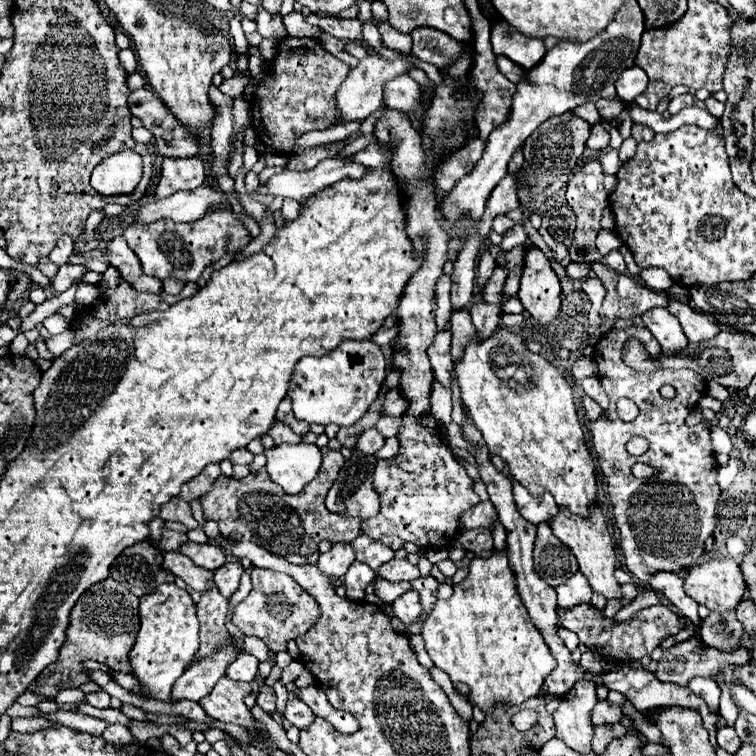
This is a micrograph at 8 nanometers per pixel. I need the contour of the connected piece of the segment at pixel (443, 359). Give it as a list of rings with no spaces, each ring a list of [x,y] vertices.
[[[437,330],[435,340],[431,342],[431,348],[427,348],[427,356],[431,362],[431,368],[435,372],[435,378],[449,388],[451,384],[451,370],[453,370],[453,362],[449,356],[449,346],[451,346],[451,330]]]

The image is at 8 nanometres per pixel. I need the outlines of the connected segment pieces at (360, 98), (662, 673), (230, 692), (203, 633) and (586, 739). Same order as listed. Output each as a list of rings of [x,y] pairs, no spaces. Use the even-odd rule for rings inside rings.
[[[370,54],[363,58],[357,68],[353,68],[347,76],[347,80],[341,84],[339,92],[337,92],[337,122],[335,124],[345,124],[345,122],[361,122],[365,120],[371,112],[375,112],[381,102],[383,102],[383,84],[395,76],[401,76],[401,74],[407,74],[407,70],[411,68],[411,64],[407,62],[407,54],[403,54],[403,58],[399,60],[393,60],[393,62],[383,62],[383,58]]]
[[[701,638],[697,640],[685,640],[669,650],[663,652],[659,664],[657,664],[657,680],[671,682],[679,686],[687,686],[691,678],[697,676],[709,676],[713,678],[719,668],[729,664],[749,664],[751,654],[745,648],[739,648],[731,654],[719,652],[715,648],[709,648],[707,644],[701,644]]]
[[[227,676],[215,684],[211,694],[207,694],[203,700],[199,700],[201,708],[215,720],[239,724],[247,730],[255,730],[257,722],[251,716],[251,710],[245,706],[243,698],[251,692],[251,684],[245,682],[233,682]]]
[[[211,586],[207,592],[201,592],[201,600],[197,604],[197,616],[201,622],[199,630],[201,648],[199,654],[195,654],[195,660],[211,656],[215,646],[219,646],[219,642],[225,640],[225,636],[229,634],[225,628],[227,610],[229,610],[229,600],[223,598],[215,586]]]
[[[579,680],[573,690],[563,696],[559,708],[553,712],[557,734],[555,738],[563,740],[575,752],[591,752],[593,724],[589,718],[591,708],[595,706],[597,684],[591,680]]]

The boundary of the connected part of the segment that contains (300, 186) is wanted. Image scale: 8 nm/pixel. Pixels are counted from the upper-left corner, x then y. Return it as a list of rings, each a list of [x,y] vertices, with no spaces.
[[[335,156],[319,162],[313,170],[307,172],[295,172],[295,170],[283,170],[275,176],[271,176],[265,184],[257,188],[259,194],[271,194],[281,198],[293,198],[297,202],[303,202],[307,196],[343,180],[343,178],[361,178],[365,174],[365,168],[351,158]]]

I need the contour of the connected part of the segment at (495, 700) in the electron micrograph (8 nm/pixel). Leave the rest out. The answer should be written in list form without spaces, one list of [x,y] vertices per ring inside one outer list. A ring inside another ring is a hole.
[[[493,550],[489,558],[475,556],[469,562],[465,580],[461,584],[453,584],[453,596],[449,600],[437,600],[421,636],[433,664],[445,670],[451,682],[465,682],[471,688],[471,702],[487,714],[497,706],[521,704],[527,698],[537,696],[547,674],[555,668],[555,658],[543,642],[541,632],[535,628],[535,624],[531,624],[527,608],[523,608],[523,600],[515,584],[515,574],[509,568],[507,550]]]

